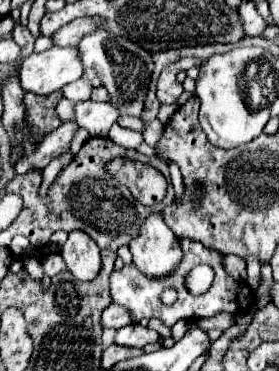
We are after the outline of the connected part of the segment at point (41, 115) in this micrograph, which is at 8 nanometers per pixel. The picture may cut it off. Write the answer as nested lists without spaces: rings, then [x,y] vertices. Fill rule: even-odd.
[[[55,92],[53,96],[33,96],[25,94],[25,108],[27,108],[27,122],[31,124],[35,136],[45,136],[47,132],[55,130],[61,120],[55,114],[53,106],[61,98],[61,92]]]

